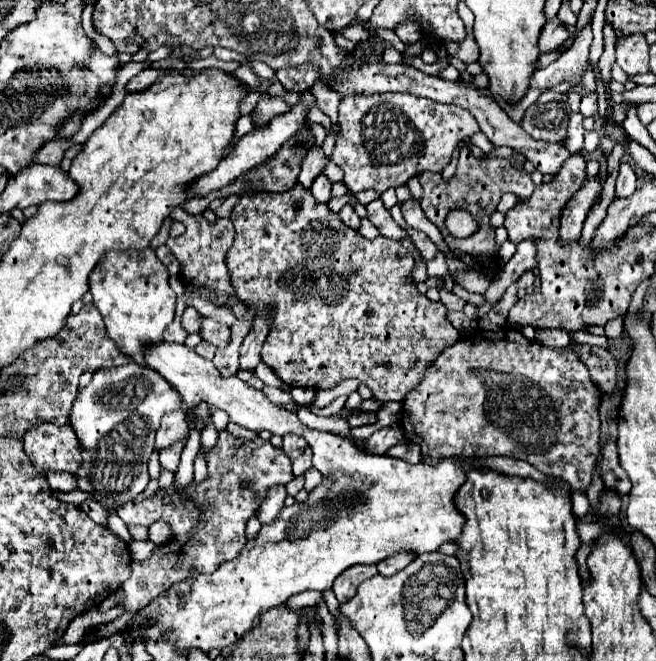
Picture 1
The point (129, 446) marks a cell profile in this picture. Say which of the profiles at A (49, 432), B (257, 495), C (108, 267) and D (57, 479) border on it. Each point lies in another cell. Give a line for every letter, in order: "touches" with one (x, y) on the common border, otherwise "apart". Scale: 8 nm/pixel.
A: touches (78, 446)
B: touches (124, 505)
C: touches (139, 364)
D: touches (76, 480)

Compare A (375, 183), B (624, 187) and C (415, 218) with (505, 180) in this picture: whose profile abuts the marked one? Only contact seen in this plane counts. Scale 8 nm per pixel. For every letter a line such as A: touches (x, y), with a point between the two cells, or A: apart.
A: touches (429, 170)
B: apart
C: touches (433, 224)

